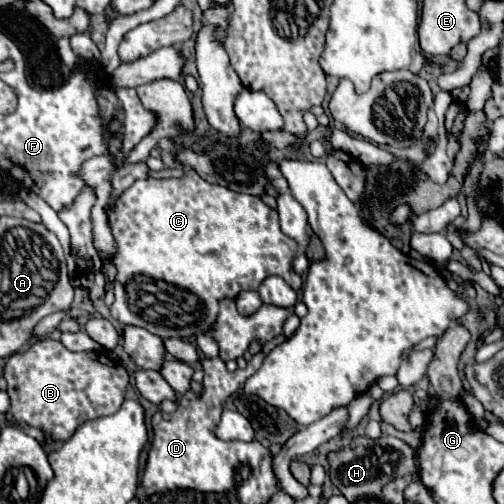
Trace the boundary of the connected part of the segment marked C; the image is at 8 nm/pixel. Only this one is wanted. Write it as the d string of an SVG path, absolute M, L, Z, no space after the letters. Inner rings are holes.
M186 170L186 174L182 178L146 178L146 180L138 180L132 188L128 188L116 202L114 210L112 210L112 216L110 216L110 230L116 238L116 244L118 244L118 254L114 258L114 266L116 266L116 280L114 280L114 304L112 304L112 316L116 320L120 320L122 324L128 324L128 326L140 326L140 328L146 328L148 332L160 336L160 338L192 338L192 336L198 336L198 334L206 334L208 330L212 330L212 326L216 324L216 318L218 318L218 302L224 300L224 298L230 298L230 300L236 300L236 296L244 290L256 290L268 276L282 276L286 280L286 284L290 284L296 292L302 288L302 278L292 272L292 262L294 262L294 256L298 254L298 244L284 236L282 230L280 230L280 222L278 222L278 212L268 208L258 196L248 196L248 194L238 194L238 192L232 192L224 186L218 186L218 184L210 184L206 182L204 178L200 178L196 174L196 170ZM136 276L148 276L152 278L154 282L164 282L166 286L174 288L176 294L170 294L168 288L166 288L166 294L176 298L176 300L166 300L166 302L158 302L156 300L156 294L152 302L144 302L144 292L136 292L134 288L130 288L130 282L136 278Z

